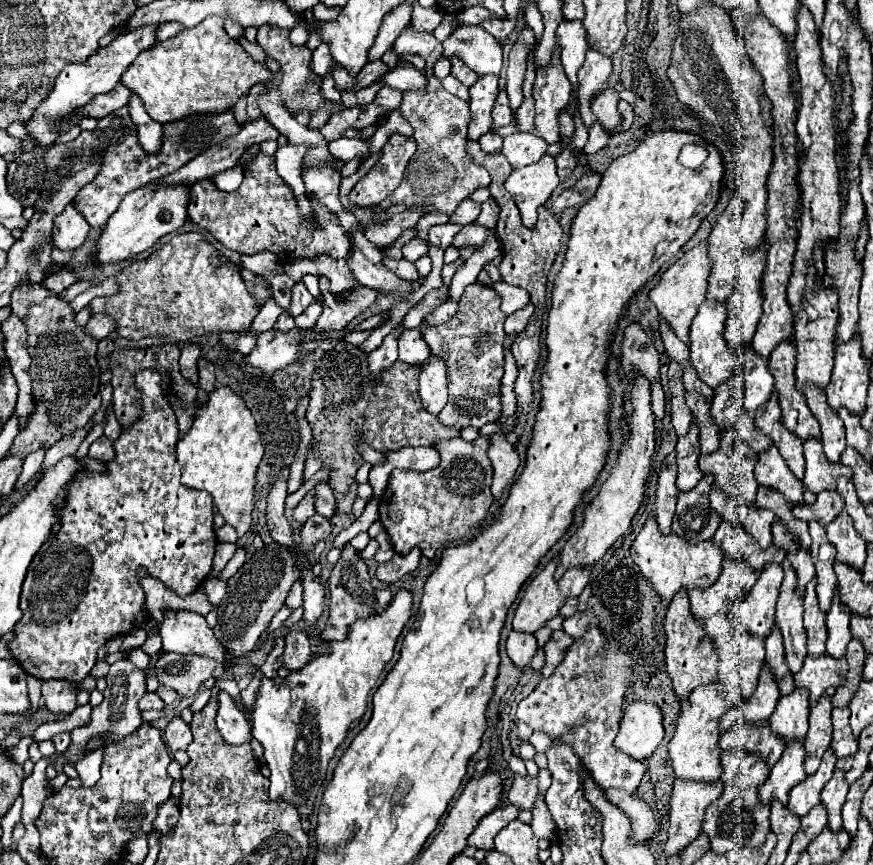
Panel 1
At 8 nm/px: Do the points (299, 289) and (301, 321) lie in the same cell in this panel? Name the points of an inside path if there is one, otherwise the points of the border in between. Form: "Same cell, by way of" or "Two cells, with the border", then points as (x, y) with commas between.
Two cells, with the border (295, 317), (298, 317), (300, 314), (302, 314), (302, 312), (304, 312), (304, 310), (315, 300)

